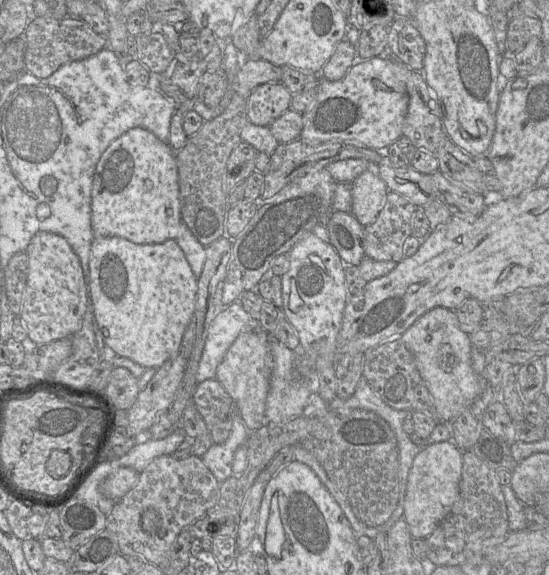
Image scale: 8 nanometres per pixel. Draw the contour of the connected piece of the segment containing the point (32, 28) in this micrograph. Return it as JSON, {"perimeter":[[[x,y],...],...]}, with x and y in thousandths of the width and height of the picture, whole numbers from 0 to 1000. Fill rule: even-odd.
{"perimeter":[[[60,28],[44,56],[44,122],[67,136],[86,136],[115,113],[164,99],[193,82],[193,64],[171,56],[146,30],[100,33],[93,28]]]}

